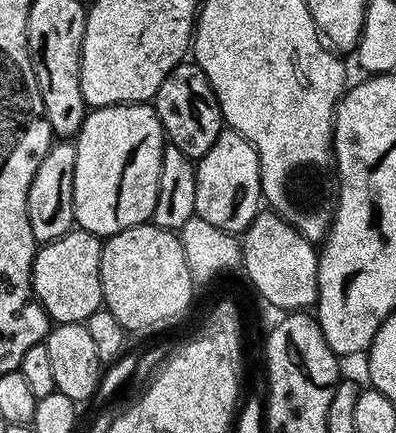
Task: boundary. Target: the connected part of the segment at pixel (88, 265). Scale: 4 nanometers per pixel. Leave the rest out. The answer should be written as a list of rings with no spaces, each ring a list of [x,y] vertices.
[[[73,230],[62,238],[51,240],[37,251],[32,263],[32,294],[44,307],[49,321],[57,325],[88,321],[102,307],[102,240],[92,232]]]

